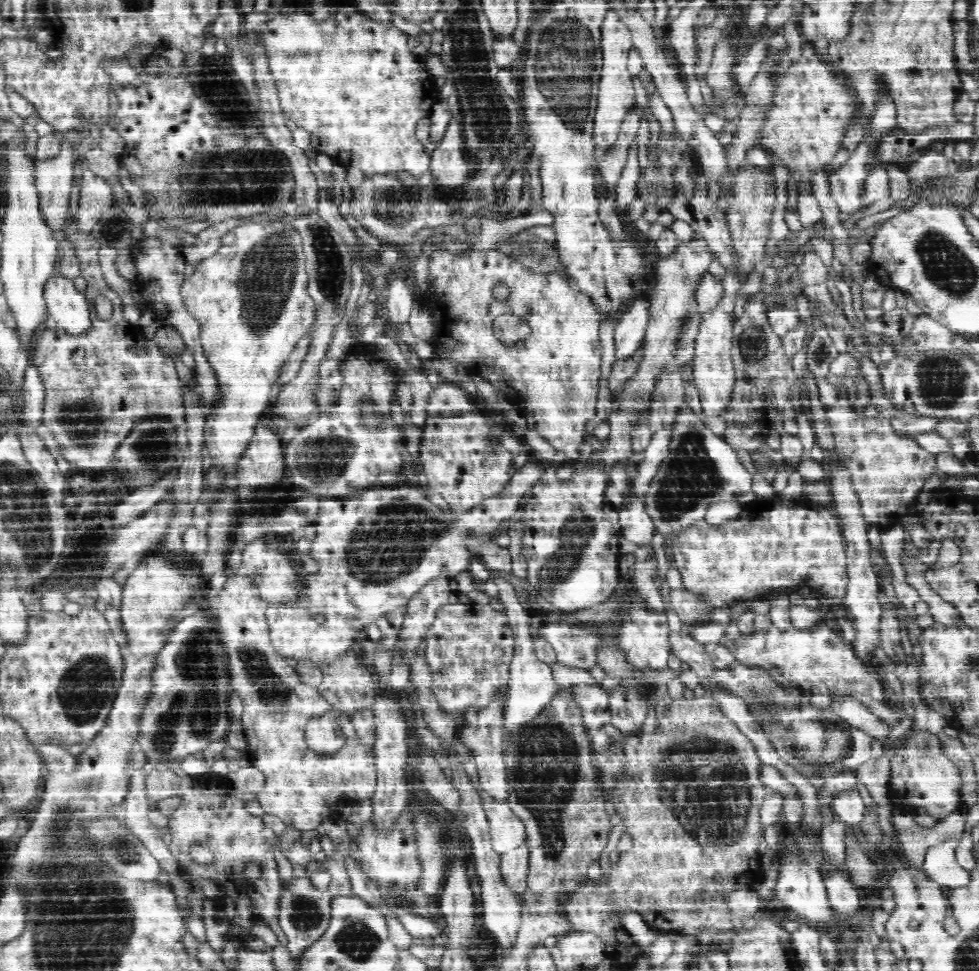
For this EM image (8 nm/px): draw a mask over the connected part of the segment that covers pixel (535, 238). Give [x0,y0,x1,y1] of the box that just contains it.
[498,232,560,276]

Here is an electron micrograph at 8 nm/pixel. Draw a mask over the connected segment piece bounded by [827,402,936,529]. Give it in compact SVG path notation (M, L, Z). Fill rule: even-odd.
M845 402L841 404L828 408L827 418L835 440L849 458L849 469L861 496L865 519L870 526L880 529L901 524L908 510L916 504L924 482L936 472L936 456L924 450L916 440L896 434L888 418L868 418L866 410L862 414Z

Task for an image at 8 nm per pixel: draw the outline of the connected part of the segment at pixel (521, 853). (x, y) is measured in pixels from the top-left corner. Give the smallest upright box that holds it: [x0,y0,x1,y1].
[498,845,529,906]

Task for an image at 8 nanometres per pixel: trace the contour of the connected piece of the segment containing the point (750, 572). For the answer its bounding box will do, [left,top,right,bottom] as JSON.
[672,504,849,612]

